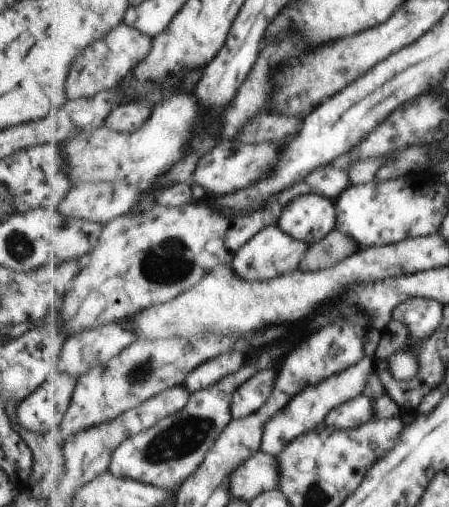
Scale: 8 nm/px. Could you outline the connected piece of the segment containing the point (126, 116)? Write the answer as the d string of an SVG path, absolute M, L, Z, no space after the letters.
M128 102L114 109L104 125L117 132L138 131L150 118L153 108L138 102Z

